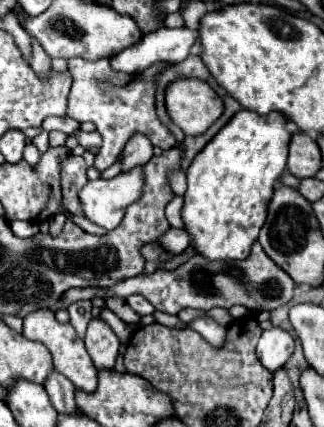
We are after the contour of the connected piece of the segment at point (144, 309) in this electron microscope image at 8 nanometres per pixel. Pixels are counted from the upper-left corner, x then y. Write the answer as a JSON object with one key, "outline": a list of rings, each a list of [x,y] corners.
{"outline":[[[131,295],[129,299],[125,299],[127,303],[129,303],[129,307],[131,309],[135,309],[139,315],[149,315],[149,313],[153,313],[155,309],[153,309],[153,305],[143,297],[143,295]]]}

